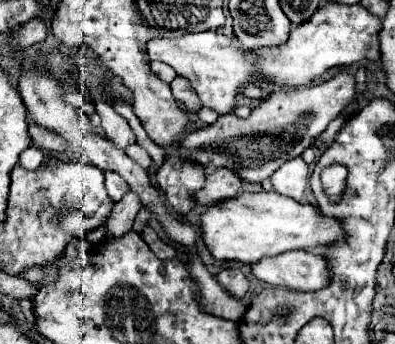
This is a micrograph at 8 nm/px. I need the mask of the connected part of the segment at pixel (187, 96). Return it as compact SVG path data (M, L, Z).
M175 76L175 80L169 86L171 86L171 92L173 92L175 100L187 104L187 112L195 112L201 106L201 102L199 102L197 94L193 92L191 84L187 80L183 80L181 76Z

